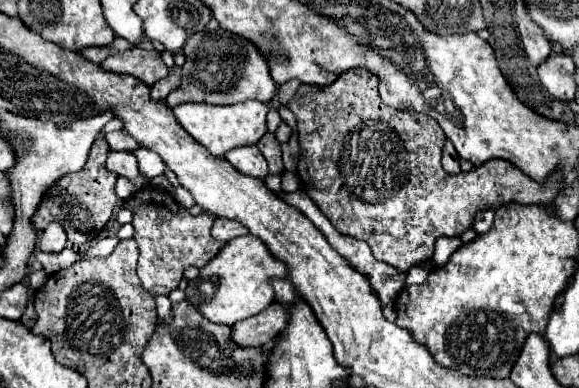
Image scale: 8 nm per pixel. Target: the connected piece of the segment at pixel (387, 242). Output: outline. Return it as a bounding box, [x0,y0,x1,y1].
[289,70,561,272]

